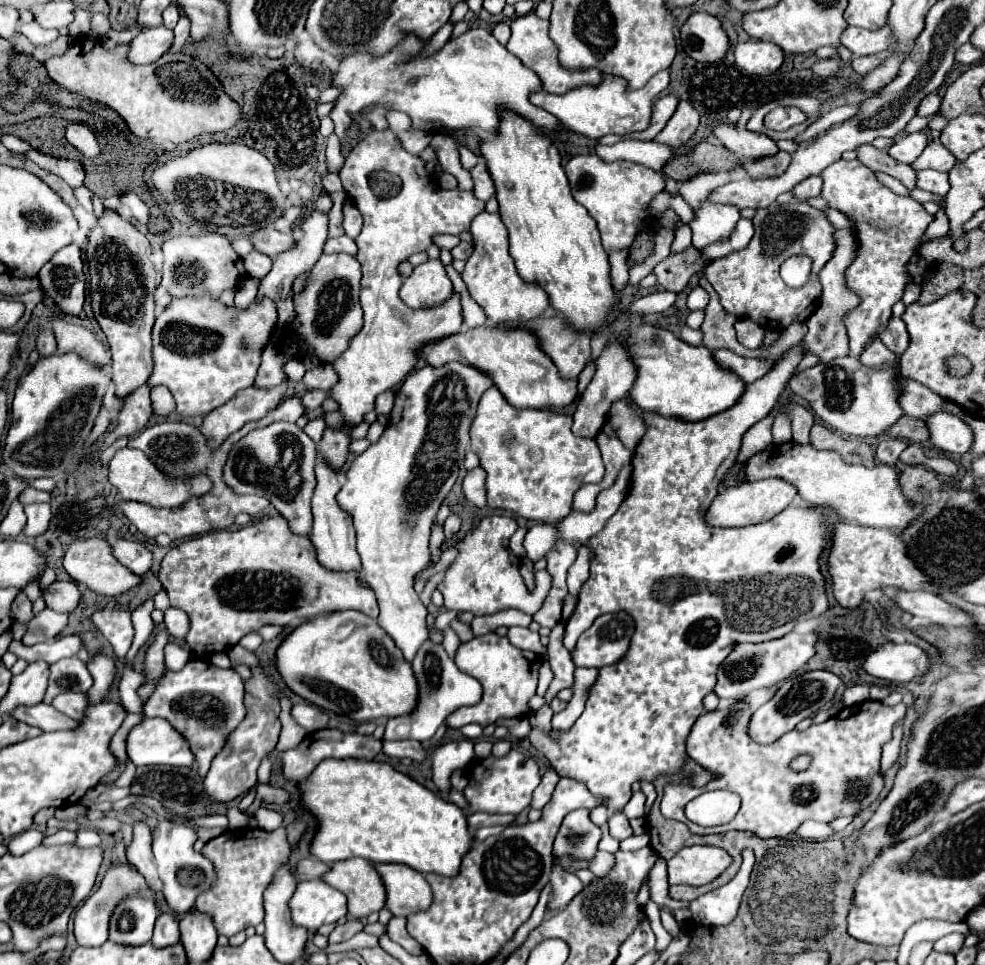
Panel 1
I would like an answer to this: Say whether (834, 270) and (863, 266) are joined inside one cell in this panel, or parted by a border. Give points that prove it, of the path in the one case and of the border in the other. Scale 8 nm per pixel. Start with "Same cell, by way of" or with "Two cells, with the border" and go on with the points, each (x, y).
Two cells, with the border (849, 349), (849, 337), (843, 320), (861, 301), (859, 295), (855, 294), (846, 285), (845, 280), (848, 267), (857, 257), (858, 242), (854, 230)

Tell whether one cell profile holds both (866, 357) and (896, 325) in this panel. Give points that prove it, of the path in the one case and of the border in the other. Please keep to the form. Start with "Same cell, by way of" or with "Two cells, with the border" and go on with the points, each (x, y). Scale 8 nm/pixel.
Two cells, with the border (878, 337), (882, 340), (882, 343), (884, 343), (884, 345), (890, 351), (893, 351), (895, 353), (896, 359)

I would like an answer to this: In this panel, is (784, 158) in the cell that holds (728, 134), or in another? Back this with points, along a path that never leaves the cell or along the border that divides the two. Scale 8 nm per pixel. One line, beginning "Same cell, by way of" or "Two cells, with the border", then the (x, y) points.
Two cells, with the border (741, 160), (757, 161), (758, 159), (763, 159), (764, 157), (774, 156), (776, 155), (776, 153), (779, 153), (781, 151)

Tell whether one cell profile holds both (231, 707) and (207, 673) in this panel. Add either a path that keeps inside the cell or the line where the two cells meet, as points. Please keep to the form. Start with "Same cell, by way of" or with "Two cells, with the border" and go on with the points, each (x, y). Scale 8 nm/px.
Same cell, by way of (226, 701), (200, 681)

